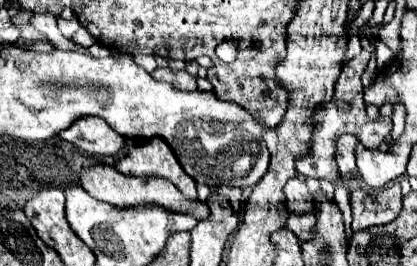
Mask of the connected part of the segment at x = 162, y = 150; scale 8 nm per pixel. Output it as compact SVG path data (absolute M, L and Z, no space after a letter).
M154 137L136 147L132 147L126 157L122 157L116 169L124 175L160 175L172 181L186 197L196 197L196 183L188 179L188 173L180 167L176 155L172 153L170 145L164 139Z

